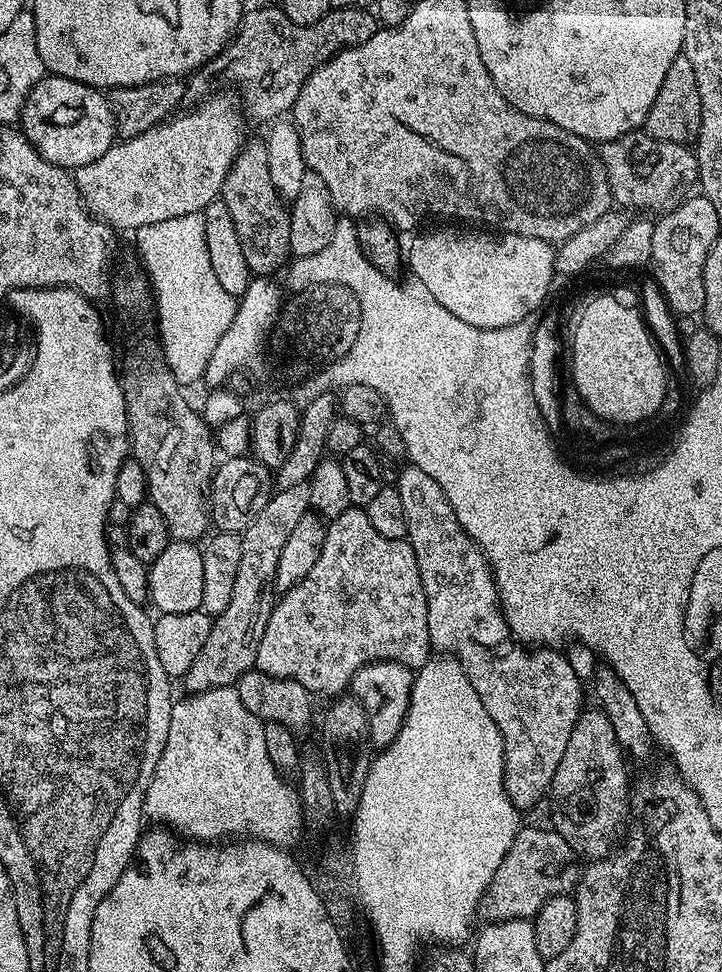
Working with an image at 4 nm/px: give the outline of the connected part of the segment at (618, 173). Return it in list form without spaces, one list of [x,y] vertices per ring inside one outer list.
[[[643,130],[627,132],[613,140],[603,141],[598,151],[608,175],[613,201],[630,210],[649,208],[655,214],[670,212],[685,199],[689,191],[687,188],[691,184],[693,187],[700,178],[696,154],[689,145],[662,142]]]

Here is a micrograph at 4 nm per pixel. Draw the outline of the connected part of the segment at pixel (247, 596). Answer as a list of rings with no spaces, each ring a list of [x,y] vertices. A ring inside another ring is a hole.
[[[307,484],[290,486],[273,491],[272,497],[258,510],[248,527],[240,536],[242,542],[242,559],[238,565],[238,575],[234,581],[234,591],[226,610],[212,621],[210,638],[206,638],[194,666],[186,670],[182,677],[184,692],[195,694],[211,688],[226,688],[235,685],[242,674],[256,668],[258,646],[262,634],[266,634],[266,622],[270,622],[274,603],[274,585],[278,570],[278,554],[286,546],[286,538],[294,531],[294,525],[310,512],[310,490]]]

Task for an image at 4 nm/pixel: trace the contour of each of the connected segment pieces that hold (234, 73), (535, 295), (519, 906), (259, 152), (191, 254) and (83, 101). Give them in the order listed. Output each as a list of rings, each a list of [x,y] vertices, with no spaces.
[[[279,6],[256,8],[253,12],[252,9],[245,11],[244,15],[240,17],[240,27],[237,28],[235,36],[229,40],[225,48],[213,60],[206,61],[202,67],[197,68],[187,77],[184,99],[188,102],[199,102],[205,99],[213,91],[212,83],[215,80],[220,84],[237,84],[240,87],[241,101],[239,100],[239,103],[249,121],[271,122],[279,120],[285,114],[291,113],[302,86],[308,81],[315,68],[321,68],[341,48],[352,48],[355,44],[366,42],[366,38],[374,38],[377,30],[377,17],[368,8],[332,10],[328,15],[323,16],[317,24],[311,26],[290,22],[290,18],[286,18],[286,14]]]
[[[456,227],[460,228],[436,228],[433,232],[421,231],[416,234],[421,236],[411,237],[412,245],[406,248],[406,264],[412,267],[411,275],[420,280],[428,294],[446,306],[454,318],[462,318],[462,322],[470,322],[470,326],[501,328],[529,319],[533,315],[531,312],[548,296],[548,287],[556,272],[556,248],[547,240],[529,236],[509,232],[497,234],[492,230],[467,232],[464,229],[467,227]]]
[[[521,827],[517,832],[502,866],[494,874],[490,886],[482,894],[478,916],[484,922],[497,920],[527,920],[535,917],[536,911],[550,898],[571,893],[580,883],[581,861],[576,851],[551,827]]]
[[[249,139],[236,155],[226,174],[222,198],[226,202],[226,210],[230,210],[230,218],[234,218],[234,230],[238,230],[238,242],[242,242],[242,254],[246,254],[249,273],[268,278],[280,267],[281,271],[290,256],[289,209],[274,182],[270,182],[270,162],[266,158],[263,139]]]
[[[182,214],[182,218],[170,218],[167,222],[154,222],[154,226],[142,226],[135,229],[136,248],[140,251],[143,271],[146,273],[154,293],[156,319],[160,344],[164,348],[166,366],[174,374],[181,386],[189,386],[197,380],[203,381],[204,371],[210,362],[210,354],[214,354],[214,346],[218,346],[218,338],[230,330],[230,322],[234,322],[234,314],[238,303],[237,297],[222,290],[222,282],[214,274],[214,266],[210,266],[210,254],[206,251],[206,226],[203,215]]]
[[[51,74],[45,75],[29,91],[20,111],[18,127],[46,162],[69,170],[102,158],[118,139],[114,114],[110,114],[108,97],[101,89]]]

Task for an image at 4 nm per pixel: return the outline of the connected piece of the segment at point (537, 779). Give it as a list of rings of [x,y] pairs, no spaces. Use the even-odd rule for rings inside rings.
[[[415,466],[399,469],[394,485],[402,494],[402,506],[406,510],[407,541],[418,558],[418,570],[422,586],[428,599],[428,625],[430,642],[440,654],[451,654],[464,668],[474,690],[482,698],[490,718],[504,735],[504,789],[510,802],[518,810],[532,808],[545,799],[548,787],[552,785],[554,770],[566,754],[566,742],[570,742],[570,730],[574,730],[576,720],[581,714],[584,688],[576,668],[563,656],[563,651],[552,646],[536,646],[529,650],[512,635],[500,607],[500,591],[496,589],[496,577],[484,551],[464,533],[458,522],[442,486],[426,474],[426,470]]]

